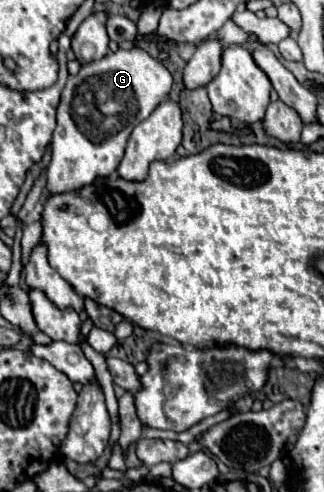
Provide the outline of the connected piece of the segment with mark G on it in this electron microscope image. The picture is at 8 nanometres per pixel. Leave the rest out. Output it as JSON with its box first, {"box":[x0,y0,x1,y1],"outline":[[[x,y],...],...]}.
{"box":[48,46,172,194],"outline":[[[132,46],[130,50],[118,48],[116,52],[108,52],[96,62],[82,64],[76,76],[68,76],[60,96],[58,126],[52,138],[52,162],[48,166],[48,192],[58,194],[66,190],[78,190],[90,184],[96,176],[110,176],[112,172],[116,172],[120,160],[124,158],[124,148],[130,138],[130,132],[138,122],[150,116],[150,112],[162,102],[162,98],[166,98],[170,88],[172,74],[168,72],[168,68],[156,58],[148,56],[138,46]]]}

